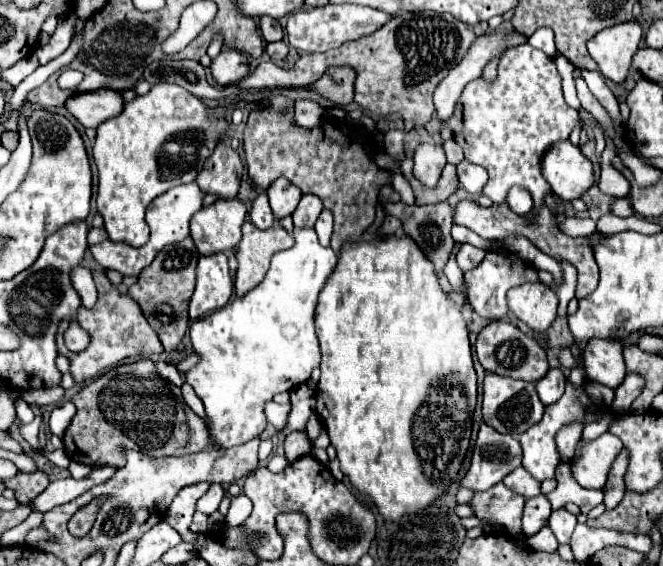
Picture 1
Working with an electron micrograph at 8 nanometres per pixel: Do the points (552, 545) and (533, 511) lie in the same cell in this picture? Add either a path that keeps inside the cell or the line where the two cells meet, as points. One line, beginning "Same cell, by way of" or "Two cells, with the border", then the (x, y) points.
Two cells, with the border (525, 536), (535, 535), (536, 533), (539, 533), (543, 528)

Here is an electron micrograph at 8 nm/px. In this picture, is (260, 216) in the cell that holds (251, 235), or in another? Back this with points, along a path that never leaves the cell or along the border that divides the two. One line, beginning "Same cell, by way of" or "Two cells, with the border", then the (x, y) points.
Two cells, with the border (248, 219), (252, 223), (254, 223), (256, 227), (259, 227), (263, 230), (273, 227), (276, 223)

